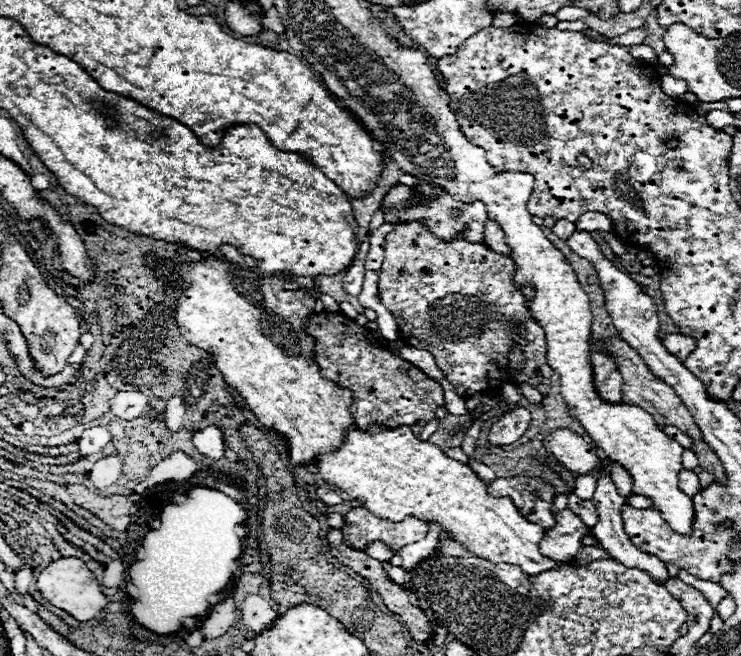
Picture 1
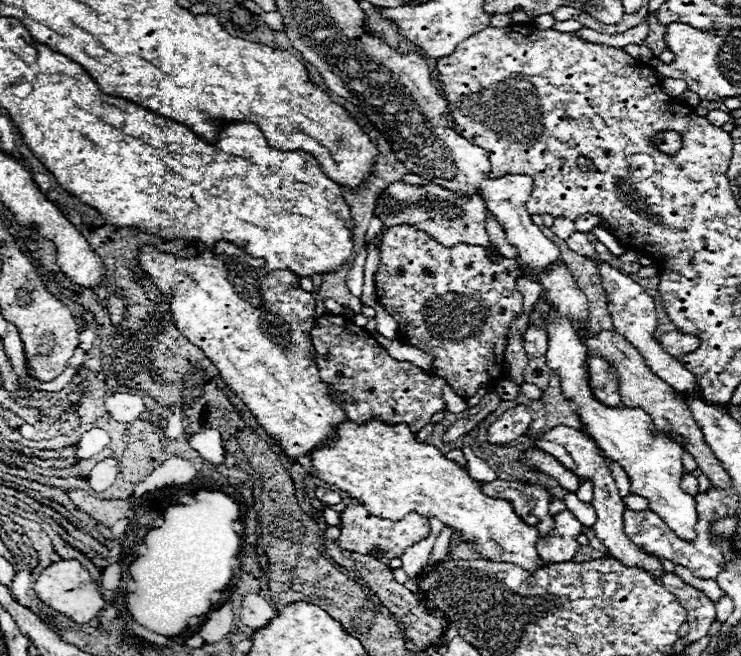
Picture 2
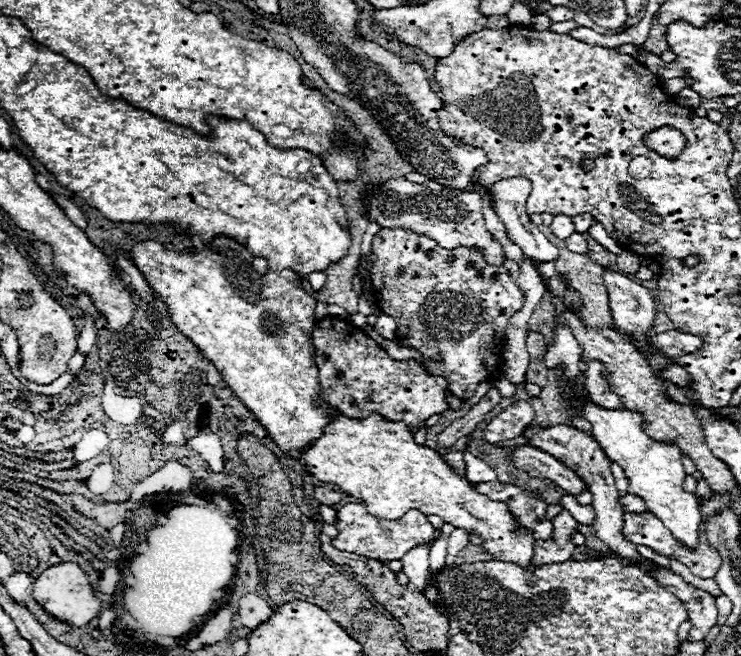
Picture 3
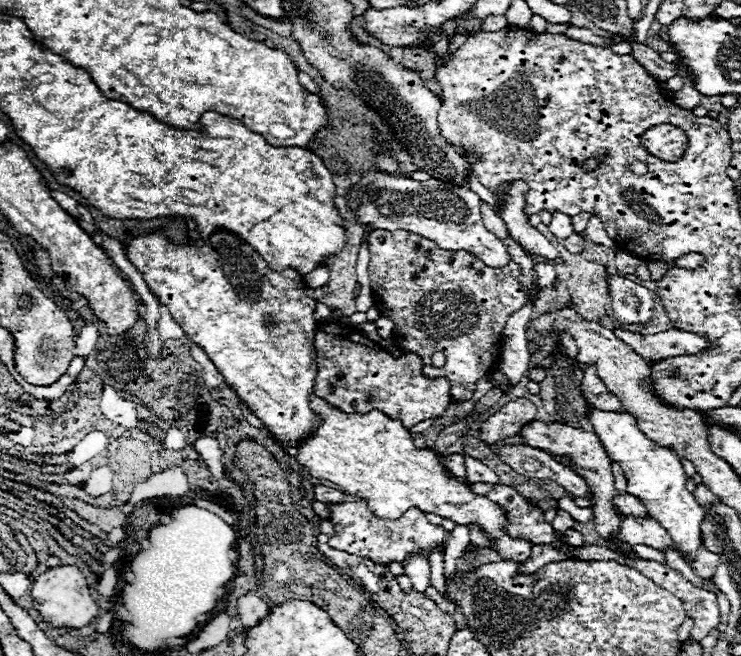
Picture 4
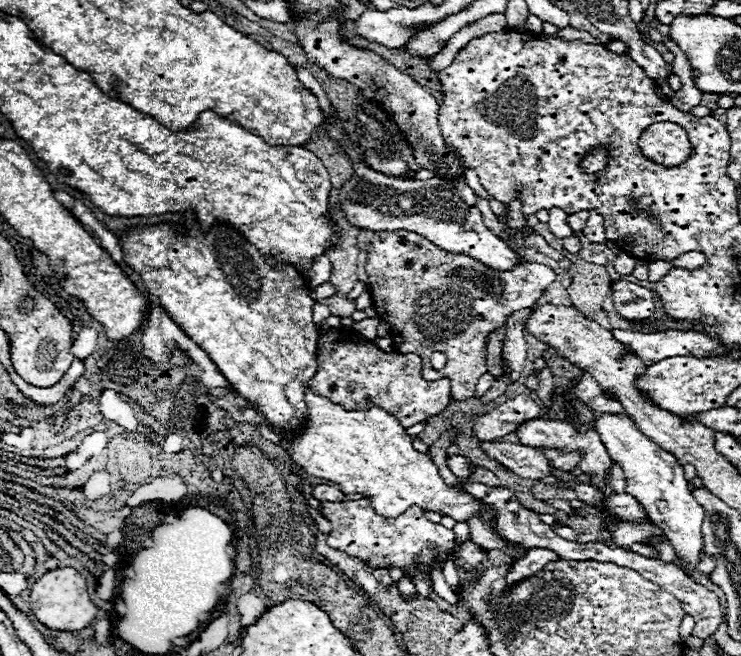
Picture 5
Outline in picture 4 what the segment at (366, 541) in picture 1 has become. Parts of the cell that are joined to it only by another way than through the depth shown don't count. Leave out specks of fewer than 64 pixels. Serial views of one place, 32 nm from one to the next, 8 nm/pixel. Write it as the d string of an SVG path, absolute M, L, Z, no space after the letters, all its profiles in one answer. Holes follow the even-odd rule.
M366 500L328 504L326 508L332 512L330 522L334 524L334 530L336 530L336 534L330 536L328 544L336 550L344 550L348 554L368 558L368 560L372 560L376 564L384 564L384 566L388 566L390 562L404 564L408 556L412 556L414 552L420 552L420 550L426 556L430 556L430 552L438 544L448 546L448 540L452 538L452 532L444 530L442 526L430 524L426 520L424 512L420 512L420 508L410 508L408 512L404 512L404 516L400 516L400 520L384 520L384 518L374 516L368 510Z

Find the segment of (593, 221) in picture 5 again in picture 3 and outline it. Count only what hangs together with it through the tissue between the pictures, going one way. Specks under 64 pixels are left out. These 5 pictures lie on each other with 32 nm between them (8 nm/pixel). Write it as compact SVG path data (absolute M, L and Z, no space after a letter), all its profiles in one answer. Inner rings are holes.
M596 218L592 222L592 228L588 228L588 234L590 234L590 238L594 238L598 244L602 244L604 248L608 248L610 252L614 252L614 254L622 252L622 248L616 244L616 240L610 238L610 234L604 230L604 226Z

